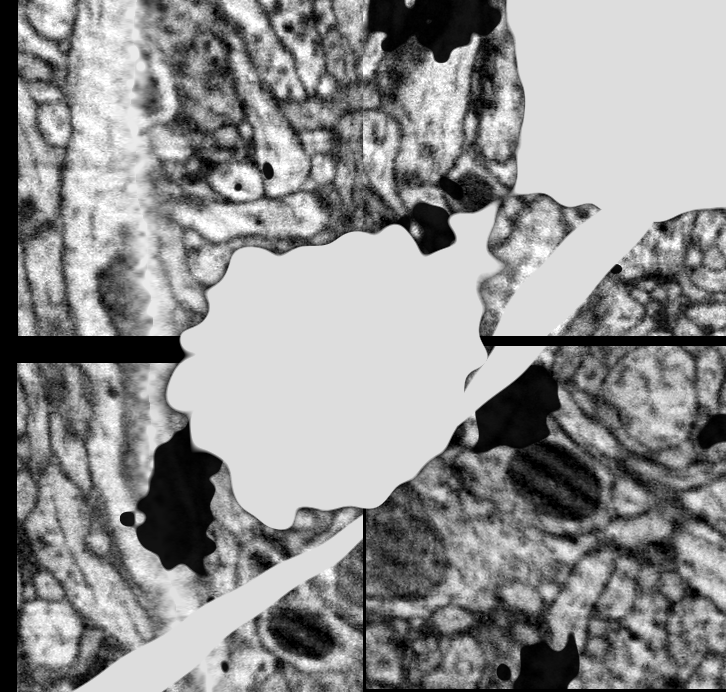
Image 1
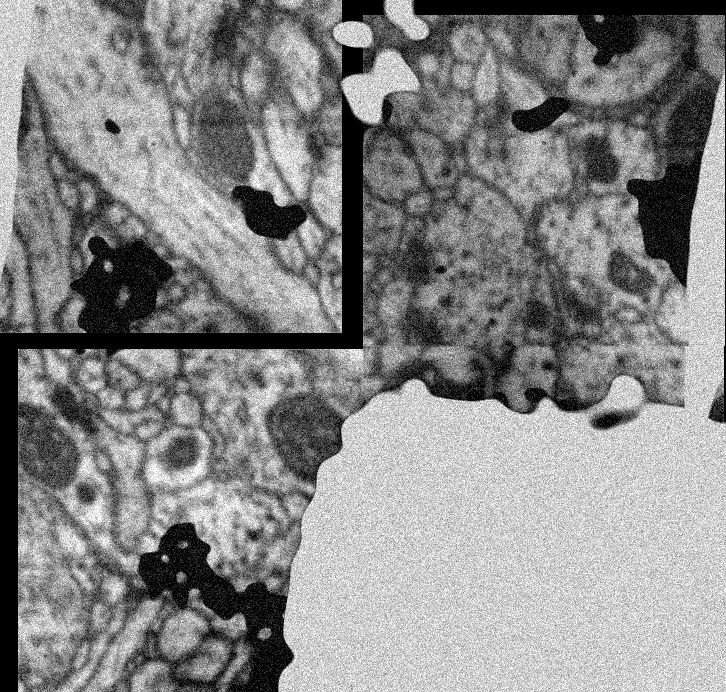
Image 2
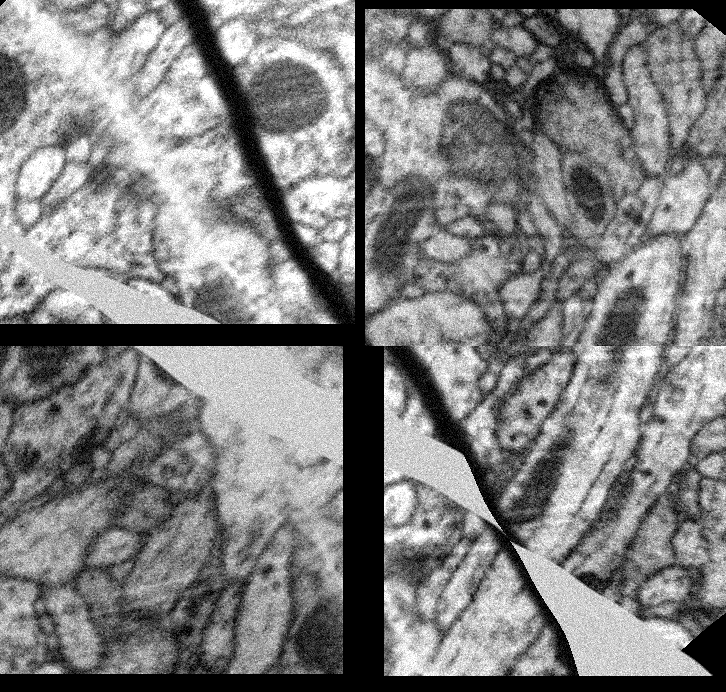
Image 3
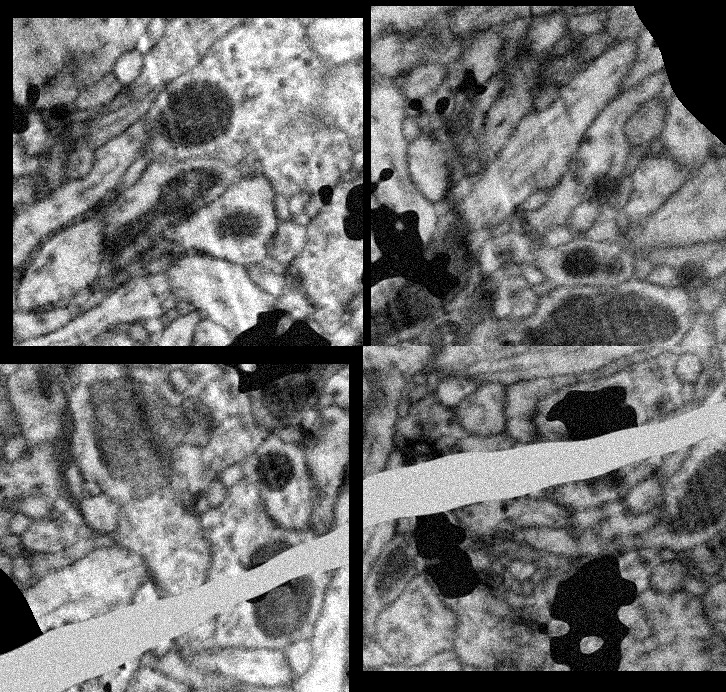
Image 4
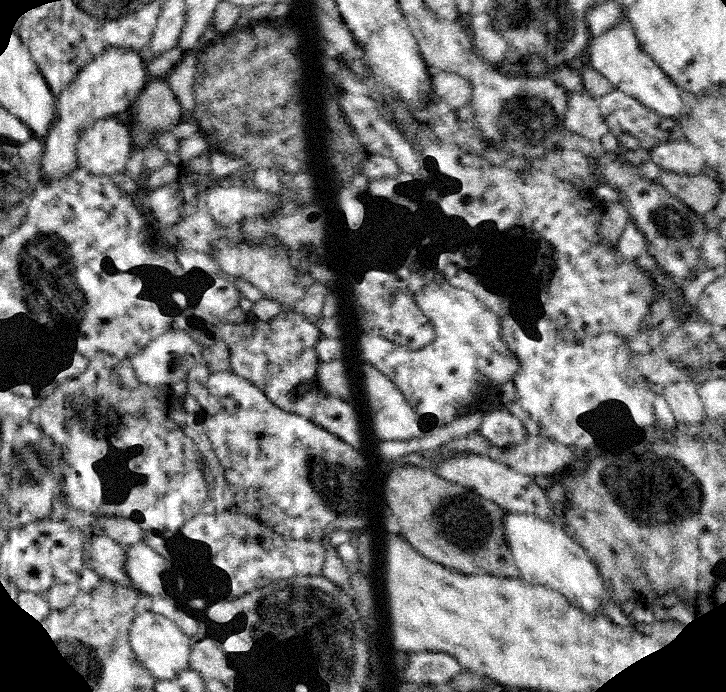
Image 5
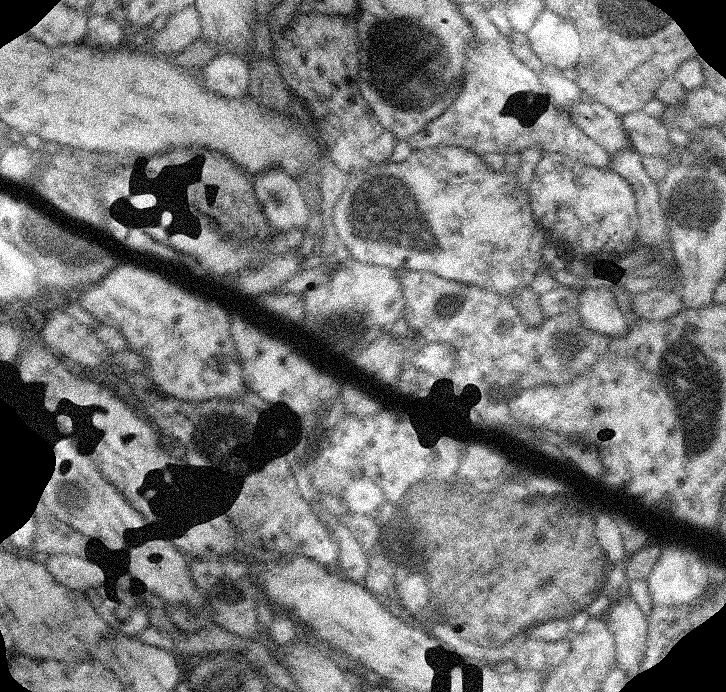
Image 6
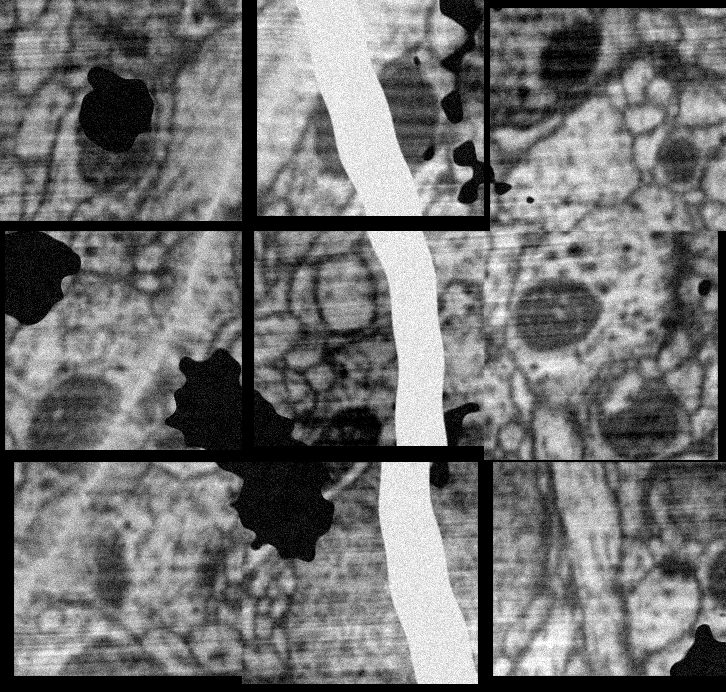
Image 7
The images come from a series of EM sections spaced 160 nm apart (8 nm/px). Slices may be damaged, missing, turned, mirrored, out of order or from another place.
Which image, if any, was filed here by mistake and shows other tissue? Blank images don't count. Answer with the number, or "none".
none

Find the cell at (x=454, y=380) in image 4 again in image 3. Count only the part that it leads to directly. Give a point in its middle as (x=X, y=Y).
(x=251, y=514)

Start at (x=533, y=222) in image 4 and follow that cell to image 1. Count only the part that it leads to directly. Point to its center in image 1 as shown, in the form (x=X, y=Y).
(x=294, y=19)

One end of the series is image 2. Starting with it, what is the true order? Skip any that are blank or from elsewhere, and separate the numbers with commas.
2, 7, 5, 6, 3, 1, 4

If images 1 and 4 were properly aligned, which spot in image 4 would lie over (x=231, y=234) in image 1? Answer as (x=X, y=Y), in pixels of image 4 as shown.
(x=389, y=190)

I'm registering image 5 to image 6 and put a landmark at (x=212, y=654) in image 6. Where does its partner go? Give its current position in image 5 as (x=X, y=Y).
(x=536, y=50)

